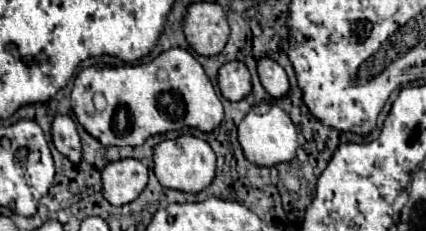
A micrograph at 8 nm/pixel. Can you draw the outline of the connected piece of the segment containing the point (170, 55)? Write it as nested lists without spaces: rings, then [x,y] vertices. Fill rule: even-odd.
[[[187,49],[163,51],[153,61],[141,65],[121,65],[121,67],[105,67],[105,69],[87,67],[73,81],[71,107],[77,121],[87,129],[87,133],[91,133],[103,145],[141,145],[151,135],[179,131],[183,127],[197,127],[201,131],[211,131],[223,119],[223,105],[211,81],[207,79],[199,61]],[[95,93],[101,93],[107,101],[107,107],[103,111],[99,111],[93,103]]]

